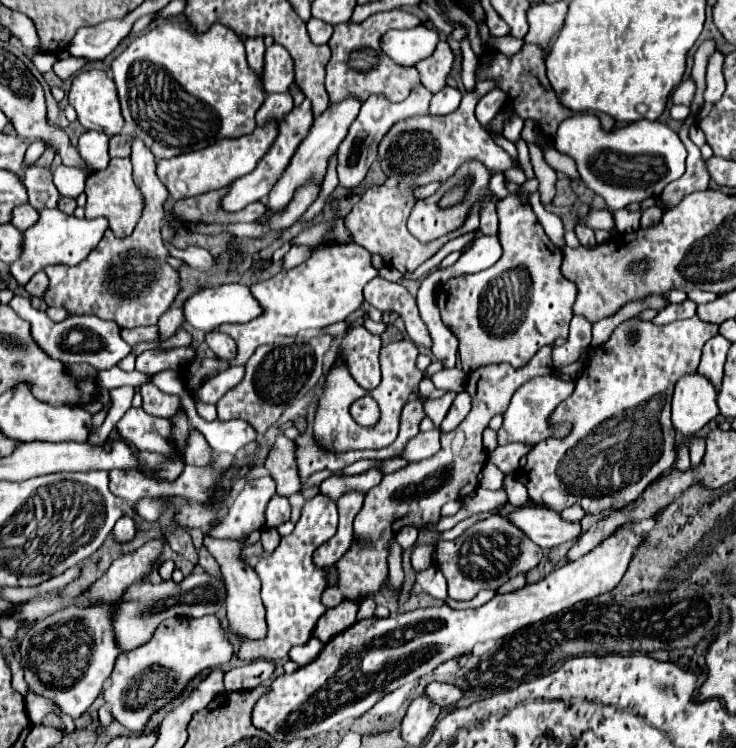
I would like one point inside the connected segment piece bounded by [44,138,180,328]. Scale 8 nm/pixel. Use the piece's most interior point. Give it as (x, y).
(127, 280)

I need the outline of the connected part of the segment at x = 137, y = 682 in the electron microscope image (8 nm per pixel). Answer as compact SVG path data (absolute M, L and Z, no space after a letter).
M216 616L168 618L156 628L152 640L118 656L110 676L110 686L104 690L104 700L116 722L130 732L142 732L148 720L162 706L178 698L196 674L206 668L220 668L228 664L232 656L234 646L228 640L228 630L222 628Z

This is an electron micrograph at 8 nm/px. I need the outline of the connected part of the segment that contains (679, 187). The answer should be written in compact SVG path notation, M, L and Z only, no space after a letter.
M692 112L688 114L688 118L682 122L682 128L678 132L682 144L686 146L688 150L688 158L686 158L686 172L674 180L672 184L668 184L664 188L664 192L658 196L658 200L664 204L664 212L668 208L674 208L684 196L692 194L692 192L698 192L698 190L708 190L708 172L706 172L706 164L704 164L704 158L700 154L700 148L690 140L688 136L688 130L690 126L694 124L694 116Z

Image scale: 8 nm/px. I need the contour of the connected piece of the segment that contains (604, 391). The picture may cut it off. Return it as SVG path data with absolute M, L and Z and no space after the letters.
M692 316L688 320L676 320L672 324L666 324L666 326L654 326L650 322L640 322L636 318L632 320L626 320L622 322L610 336L608 342L592 348L592 360L586 364L586 368L582 370L582 376L578 378L576 382L576 390L574 394L564 400L556 412L552 412L552 424L562 424L564 420L568 420L568 424L572 424L570 428L570 434L564 436L564 438L556 438L556 436L550 436L548 440L542 440L538 442L530 454L528 454L528 466L530 470L526 472L526 488L528 488L528 496L534 504L538 506L546 506L550 510L558 510L562 512L566 506L572 506L572 504L580 504L588 514L598 514L598 512L604 512L604 510L618 510L618 508L624 508L626 504L634 502L638 496L642 496L644 488L648 488L664 470L668 470L674 462L674 428L672 428L672 422L670 422L670 400L672 400L672 388L676 386L676 380L680 380L680 376L686 376L688 372L696 372L698 364L700 364L700 354L702 354L702 346L718 334L718 326L716 324L710 324L710 322L702 322L698 316Z

